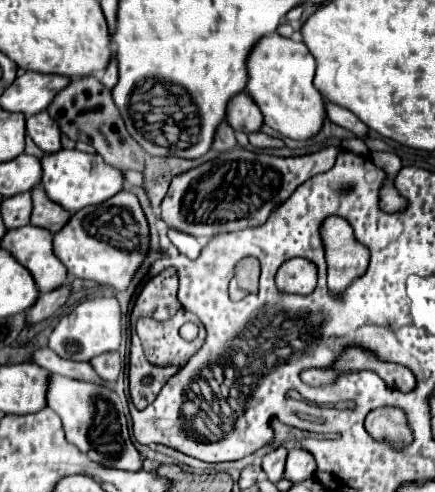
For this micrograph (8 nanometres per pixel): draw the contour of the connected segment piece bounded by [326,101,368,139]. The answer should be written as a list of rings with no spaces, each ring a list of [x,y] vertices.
[[[326,101],[326,115],[330,117],[330,121],[334,121],[334,123],[346,127],[346,129],[350,129],[356,137],[360,137],[360,139],[366,137],[368,127],[354,113],[350,113],[350,109],[344,109],[340,105],[334,105],[334,103]]]

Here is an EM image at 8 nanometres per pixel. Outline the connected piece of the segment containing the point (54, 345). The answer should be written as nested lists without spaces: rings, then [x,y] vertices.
[[[96,297],[78,303],[68,315],[62,315],[58,325],[48,337],[48,347],[64,359],[72,361],[90,361],[92,357],[116,351],[120,345],[122,329],[120,329],[120,305],[114,297]]]

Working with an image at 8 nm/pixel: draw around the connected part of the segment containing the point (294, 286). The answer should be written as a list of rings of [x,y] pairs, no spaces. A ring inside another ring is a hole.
[[[290,259],[280,267],[276,285],[286,293],[312,293],[312,289],[316,287],[316,267],[306,259]]]

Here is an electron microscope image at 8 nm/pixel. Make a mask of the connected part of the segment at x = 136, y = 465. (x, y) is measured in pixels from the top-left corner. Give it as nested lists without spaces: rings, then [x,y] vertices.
[[[50,375],[50,389],[46,391],[46,405],[58,413],[64,425],[66,439],[74,443],[82,453],[86,453],[92,461],[124,469],[124,471],[138,471],[142,467],[140,453],[130,441],[126,417],[122,411],[120,397],[114,389],[106,385],[96,385],[90,381],[78,381],[62,375]]]

